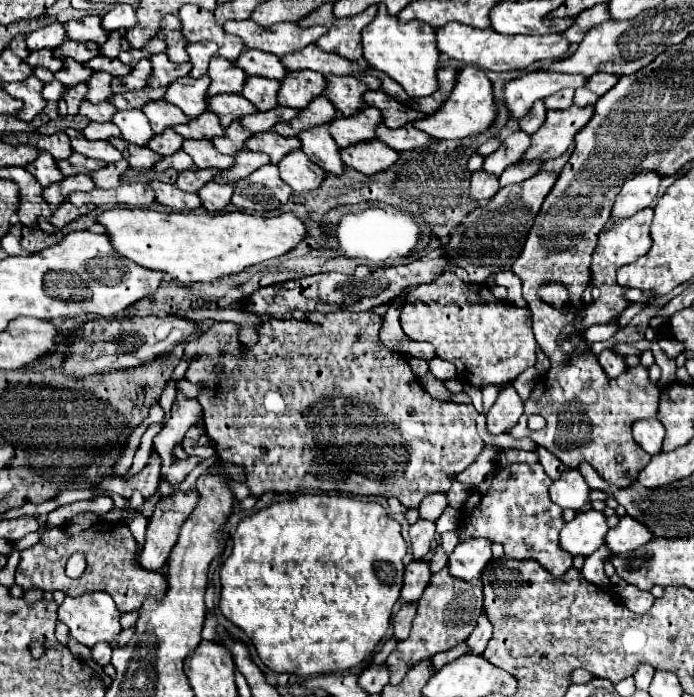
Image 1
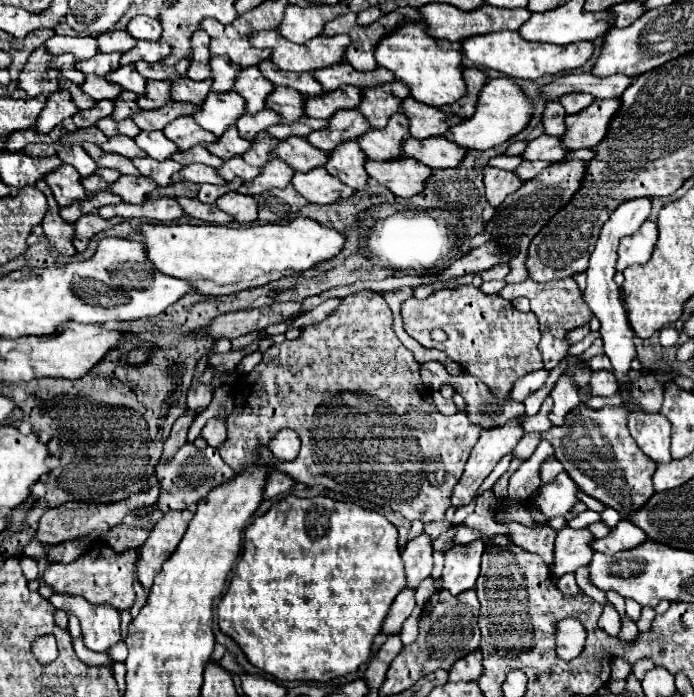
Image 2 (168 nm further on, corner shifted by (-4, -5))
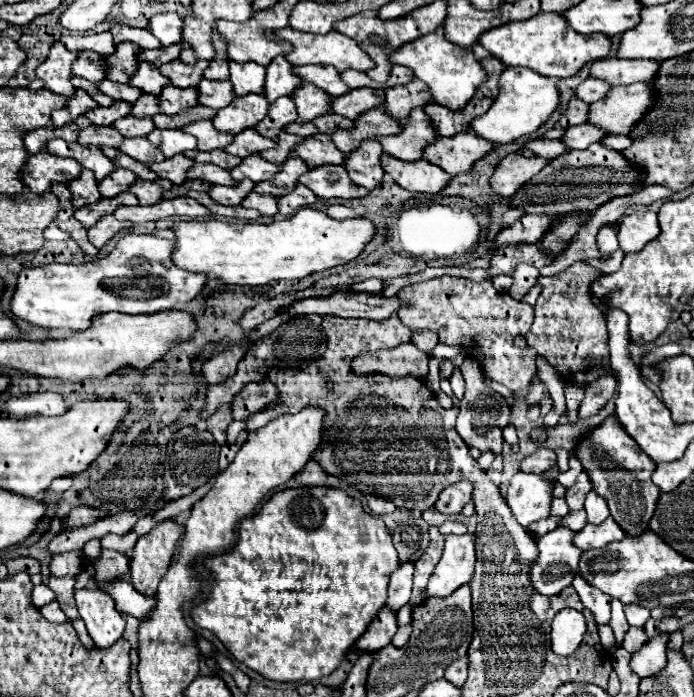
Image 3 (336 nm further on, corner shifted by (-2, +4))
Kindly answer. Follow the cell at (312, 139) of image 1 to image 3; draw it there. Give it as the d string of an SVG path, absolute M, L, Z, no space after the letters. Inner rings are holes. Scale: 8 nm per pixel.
M370 139L360 147L360 151L356 151L356 155L348 155L348 163L344 167L352 181L366 189L378 187L384 177L384 169L380 165L382 153L382 145L376 143L376 139Z

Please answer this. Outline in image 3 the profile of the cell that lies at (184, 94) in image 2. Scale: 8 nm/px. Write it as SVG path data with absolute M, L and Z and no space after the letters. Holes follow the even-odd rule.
M202 79L198 85L198 91L200 91L200 103L206 107L212 107L216 111L228 107L236 99L236 93L234 93L230 81Z

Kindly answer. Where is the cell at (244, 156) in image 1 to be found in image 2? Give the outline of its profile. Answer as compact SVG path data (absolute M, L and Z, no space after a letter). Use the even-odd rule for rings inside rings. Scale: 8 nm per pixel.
M270 156L266 166L260 168L260 174L250 180L250 184L242 184L242 188L238 192L244 192L244 194L260 194L264 190L270 190L270 188L286 188L286 184L292 180L294 176L294 170L290 170L288 164L284 164L282 160Z

